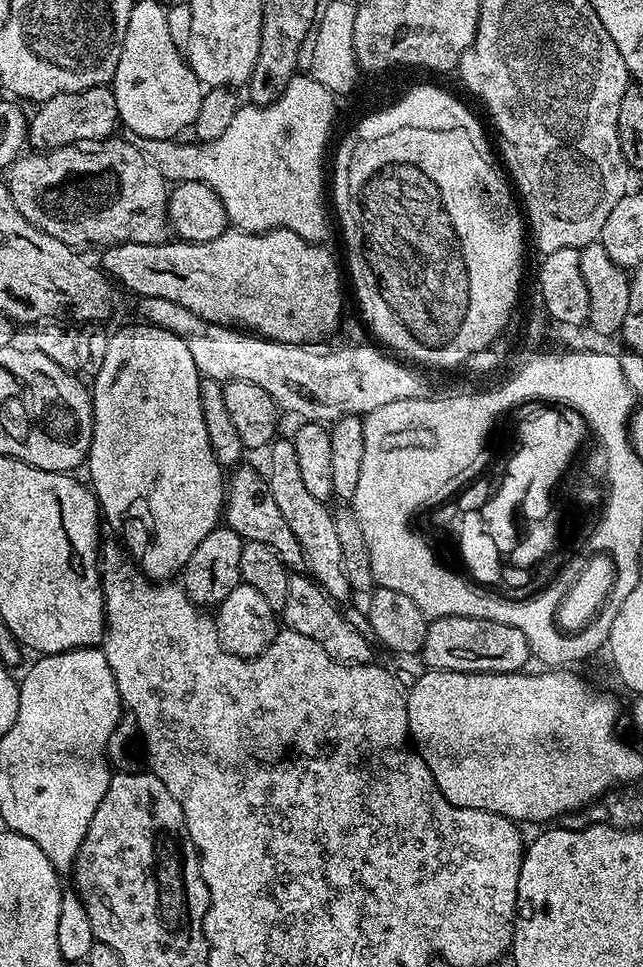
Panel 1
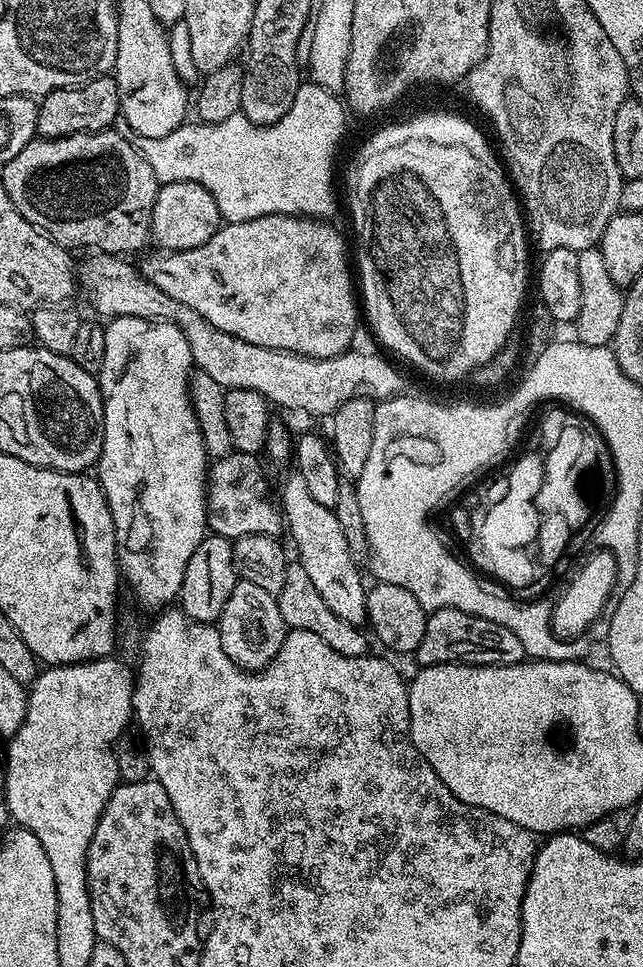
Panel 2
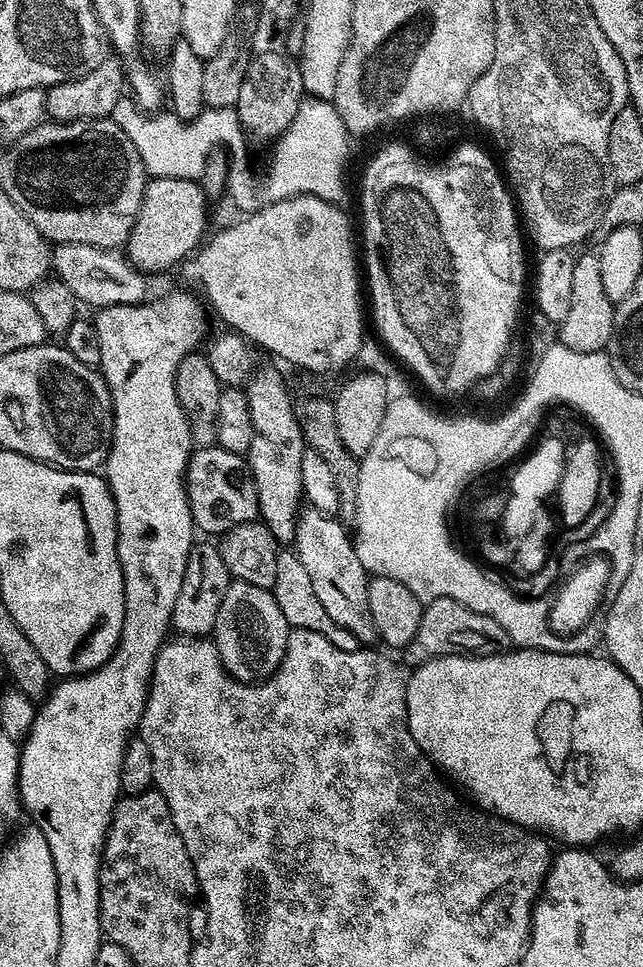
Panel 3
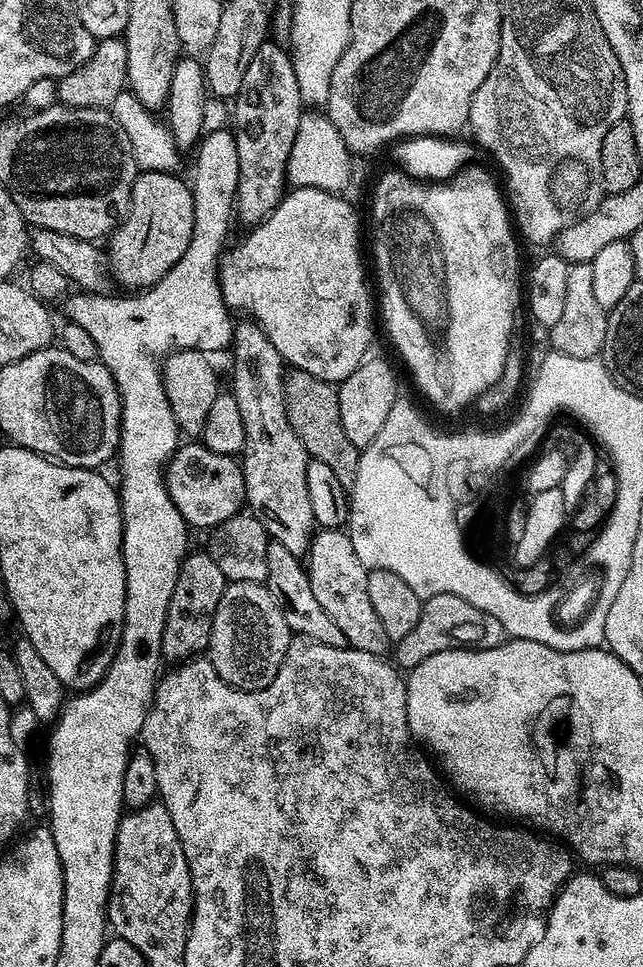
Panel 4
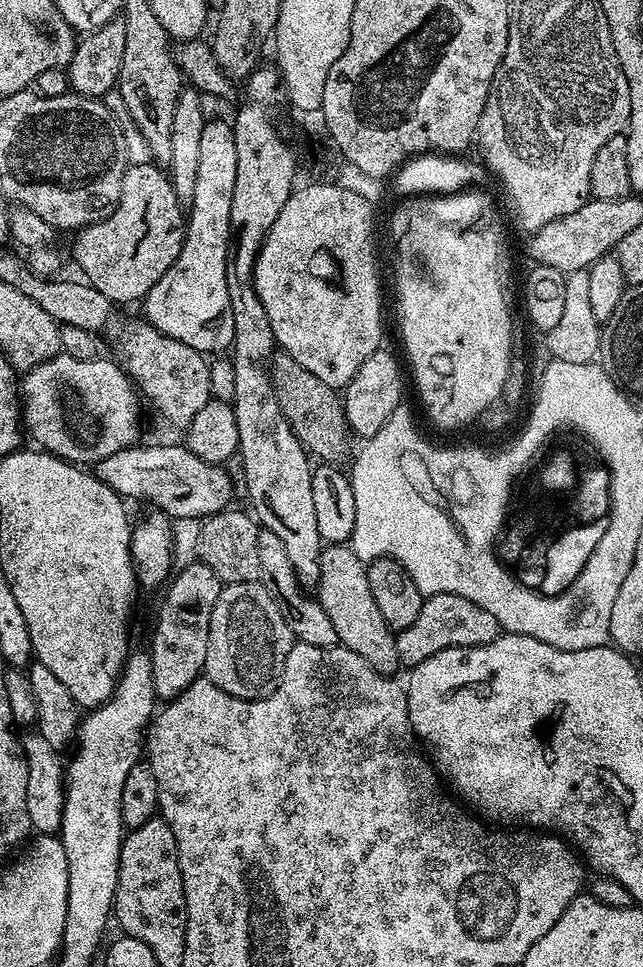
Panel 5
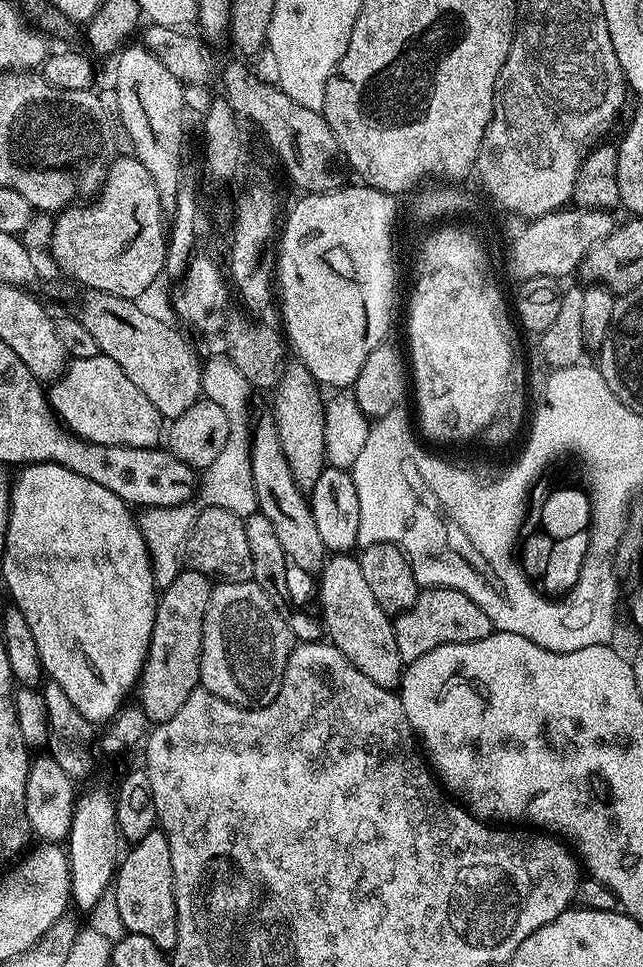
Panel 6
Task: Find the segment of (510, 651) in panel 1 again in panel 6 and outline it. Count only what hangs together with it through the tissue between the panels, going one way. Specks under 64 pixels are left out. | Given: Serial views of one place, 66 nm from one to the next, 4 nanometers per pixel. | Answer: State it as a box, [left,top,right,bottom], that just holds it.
[394,588,494,665]

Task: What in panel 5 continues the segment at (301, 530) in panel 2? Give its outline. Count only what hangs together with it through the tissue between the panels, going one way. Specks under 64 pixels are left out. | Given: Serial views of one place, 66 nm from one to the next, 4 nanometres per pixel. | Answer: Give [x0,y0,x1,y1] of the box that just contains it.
[318,543,400,676]

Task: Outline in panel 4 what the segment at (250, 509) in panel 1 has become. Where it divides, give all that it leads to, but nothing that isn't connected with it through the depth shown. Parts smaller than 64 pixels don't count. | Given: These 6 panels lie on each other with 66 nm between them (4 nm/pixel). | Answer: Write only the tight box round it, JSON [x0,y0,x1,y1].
[164,442,246,529]

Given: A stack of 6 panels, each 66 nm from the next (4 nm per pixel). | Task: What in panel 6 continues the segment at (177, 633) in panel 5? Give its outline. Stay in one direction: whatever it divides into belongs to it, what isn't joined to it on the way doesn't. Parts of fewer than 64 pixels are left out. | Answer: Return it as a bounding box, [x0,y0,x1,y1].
[138,570,214,725]

